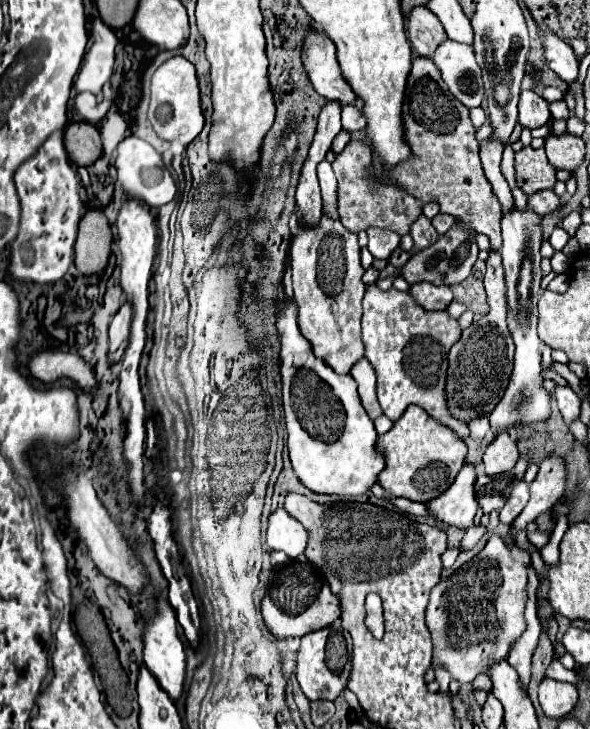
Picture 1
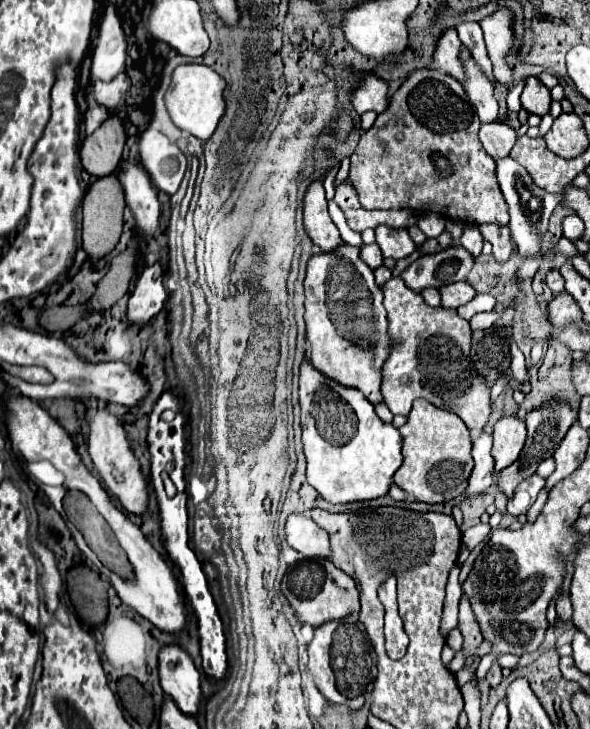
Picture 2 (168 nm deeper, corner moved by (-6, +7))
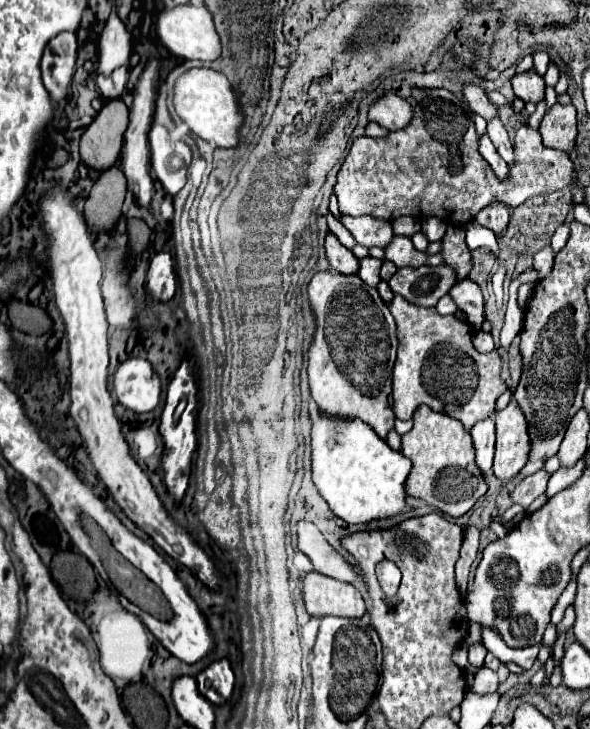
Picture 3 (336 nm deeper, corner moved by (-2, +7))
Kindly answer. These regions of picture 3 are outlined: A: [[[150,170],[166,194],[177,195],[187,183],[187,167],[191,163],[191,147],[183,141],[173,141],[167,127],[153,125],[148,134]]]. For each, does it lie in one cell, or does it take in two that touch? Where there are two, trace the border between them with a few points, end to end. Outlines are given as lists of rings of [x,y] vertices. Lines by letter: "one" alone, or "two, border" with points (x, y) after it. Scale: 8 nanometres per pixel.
A: one

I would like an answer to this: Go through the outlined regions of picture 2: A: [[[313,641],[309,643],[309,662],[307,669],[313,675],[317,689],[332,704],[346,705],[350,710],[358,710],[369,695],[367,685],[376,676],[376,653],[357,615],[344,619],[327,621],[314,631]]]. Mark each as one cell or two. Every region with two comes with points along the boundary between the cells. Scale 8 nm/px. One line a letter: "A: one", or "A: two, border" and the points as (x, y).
A: one

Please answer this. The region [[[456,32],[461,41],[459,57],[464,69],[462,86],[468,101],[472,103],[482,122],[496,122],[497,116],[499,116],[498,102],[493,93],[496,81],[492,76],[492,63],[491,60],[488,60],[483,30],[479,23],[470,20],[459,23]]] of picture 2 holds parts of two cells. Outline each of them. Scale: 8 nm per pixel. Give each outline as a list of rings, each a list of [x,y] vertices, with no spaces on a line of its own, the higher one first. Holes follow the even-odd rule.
[[[471,20],[465,21],[457,25],[456,32],[461,44],[468,46],[476,61],[482,66],[483,72],[487,74],[487,78],[495,84],[495,78],[492,76],[492,63],[491,60],[488,60],[484,34],[480,24]]]
[[[461,44],[459,57],[464,69],[462,86],[468,101],[472,103],[482,122],[496,122],[499,112],[493,93],[495,84],[487,78],[468,46]]]

